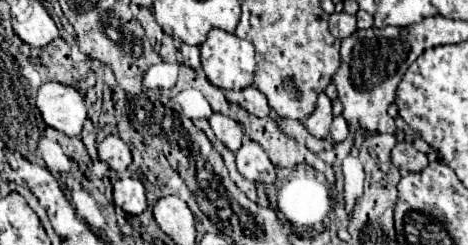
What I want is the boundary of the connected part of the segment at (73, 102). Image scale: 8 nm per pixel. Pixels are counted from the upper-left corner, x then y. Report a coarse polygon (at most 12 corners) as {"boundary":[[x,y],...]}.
{"boundary":[[59,82],[39,88],[35,104],[47,126],[79,136],[83,96]]}

